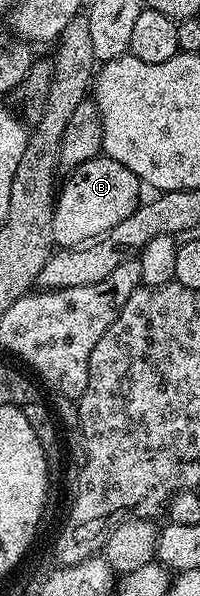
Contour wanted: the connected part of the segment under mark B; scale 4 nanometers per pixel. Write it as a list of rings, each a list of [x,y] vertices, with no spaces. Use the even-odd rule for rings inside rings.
[[[101,156],[94,160],[86,160],[81,166],[75,167],[68,179],[63,179],[56,196],[54,208],[54,243],[57,247],[83,246],[85,242],[99,238],[110,228],[122,224],[126,216],[135,212],[141,201],[140,179],[130,172],[118,160]]]

